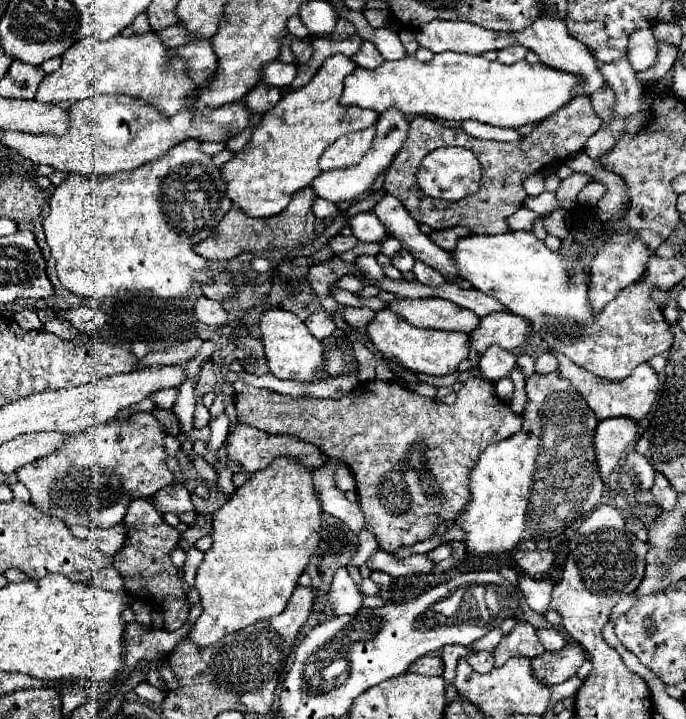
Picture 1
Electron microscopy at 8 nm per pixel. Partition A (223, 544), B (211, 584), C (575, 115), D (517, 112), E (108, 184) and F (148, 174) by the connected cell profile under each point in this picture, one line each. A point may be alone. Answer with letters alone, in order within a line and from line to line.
A B
C
D
E F

